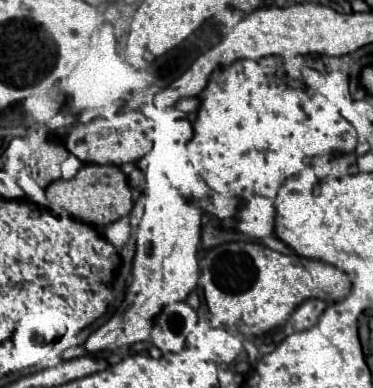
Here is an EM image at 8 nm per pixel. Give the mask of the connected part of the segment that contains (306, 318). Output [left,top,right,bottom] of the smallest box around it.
[291,299,327,331]

